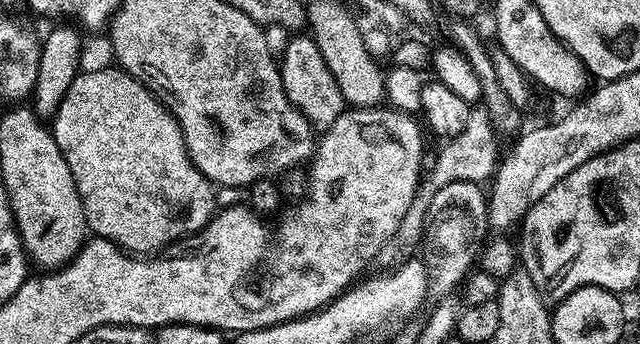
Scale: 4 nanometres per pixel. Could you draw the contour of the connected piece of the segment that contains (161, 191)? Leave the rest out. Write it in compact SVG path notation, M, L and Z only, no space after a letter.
M101 67L91 71L85 69L75 77L73 83L70 84L69 91L66 92L65 99L61 101L61 106L58 107L55 116L51 119L52 136L59 149L61 149L69 169L71 169L78 193L82 199L88 230L94 236L103 237L128 252L137 255L147 255L162 250L159 248L163 246L166 248L179 238L190 236L202 230L211 221L216 212L217 204L215 205L214 193L216 190L212 182L192 163L191 156L188 154L187 144L184 141L183 131L162 100L152 90L141 84L139 80L129 75L121 67L113 67Z

